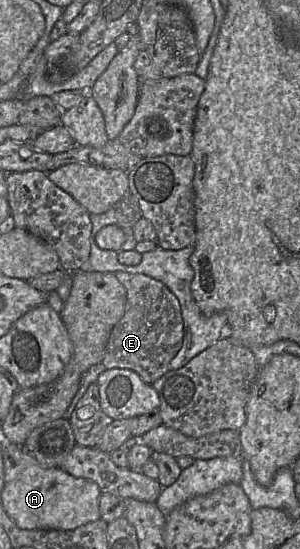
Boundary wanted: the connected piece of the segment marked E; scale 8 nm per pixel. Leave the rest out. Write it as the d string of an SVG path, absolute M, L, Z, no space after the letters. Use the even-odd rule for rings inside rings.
M115 273L126 289L123 317L109 336L102 365L107 369L129 369L152 384L171 369L171 360L182 347L184 322L177 297L162 282L144 274Z

